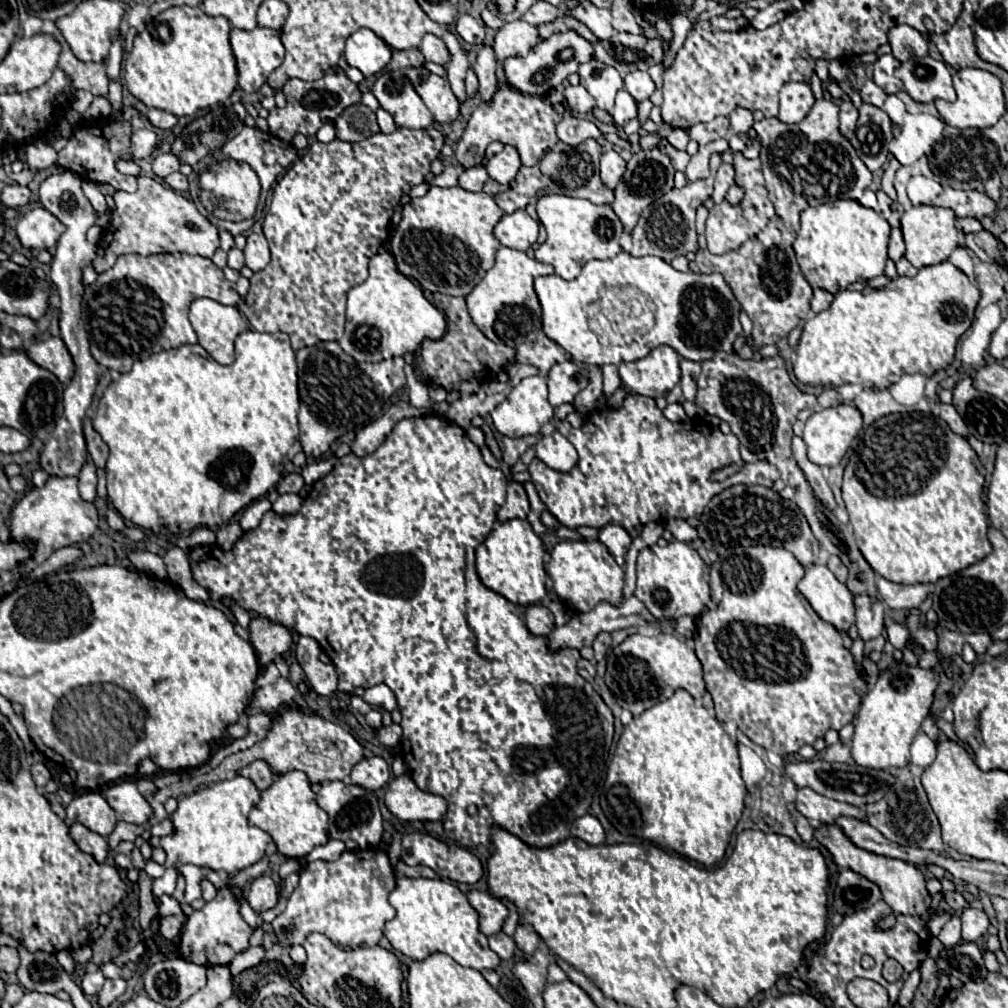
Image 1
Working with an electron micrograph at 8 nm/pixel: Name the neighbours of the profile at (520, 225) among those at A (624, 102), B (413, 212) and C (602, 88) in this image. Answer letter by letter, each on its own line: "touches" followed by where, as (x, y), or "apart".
A: apart
B: touches (494, 227)
C: apart

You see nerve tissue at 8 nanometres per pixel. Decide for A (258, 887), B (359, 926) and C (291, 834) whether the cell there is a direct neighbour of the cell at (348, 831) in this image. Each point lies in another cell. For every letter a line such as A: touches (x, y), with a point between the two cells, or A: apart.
A: apart
B: touches (370, 848)
C: touches (324, 810)

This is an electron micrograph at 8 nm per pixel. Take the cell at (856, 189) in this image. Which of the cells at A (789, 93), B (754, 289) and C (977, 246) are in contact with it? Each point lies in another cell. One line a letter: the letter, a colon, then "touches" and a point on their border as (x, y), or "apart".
A: touches (797, 122)
B: touches (784, 223)
C: apart

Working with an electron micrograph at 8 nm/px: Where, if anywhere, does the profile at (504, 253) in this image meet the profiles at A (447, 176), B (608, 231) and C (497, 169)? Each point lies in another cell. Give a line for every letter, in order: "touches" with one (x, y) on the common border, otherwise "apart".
A: apart
B: touches (545, 263)
C: apart

